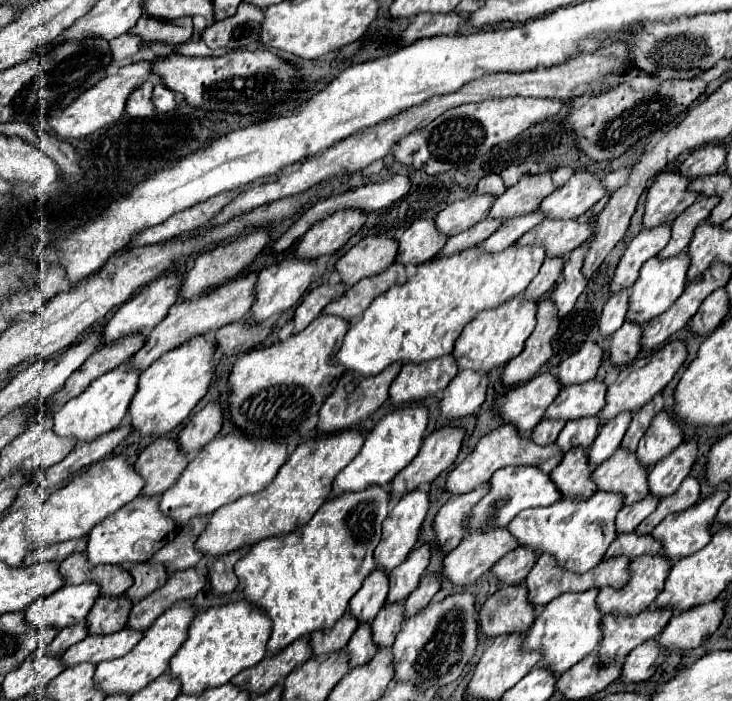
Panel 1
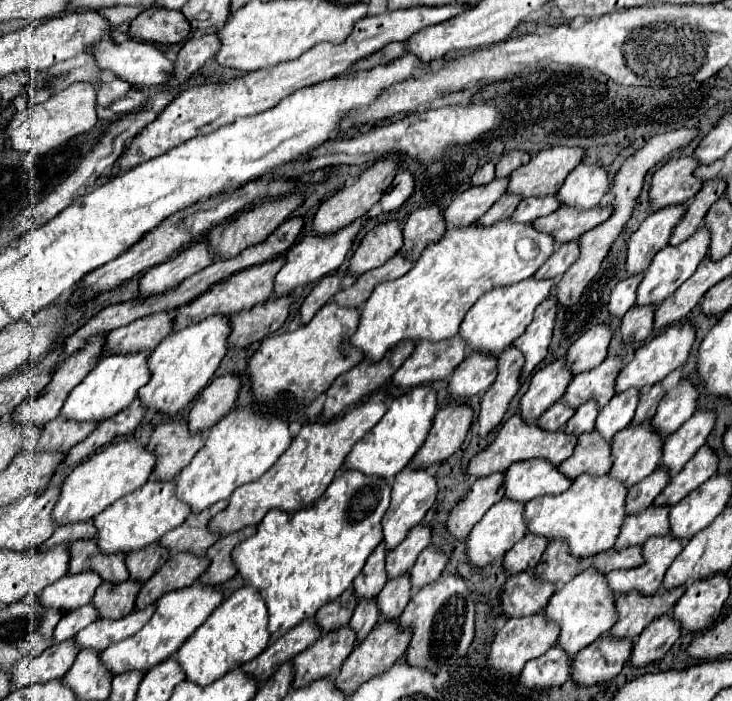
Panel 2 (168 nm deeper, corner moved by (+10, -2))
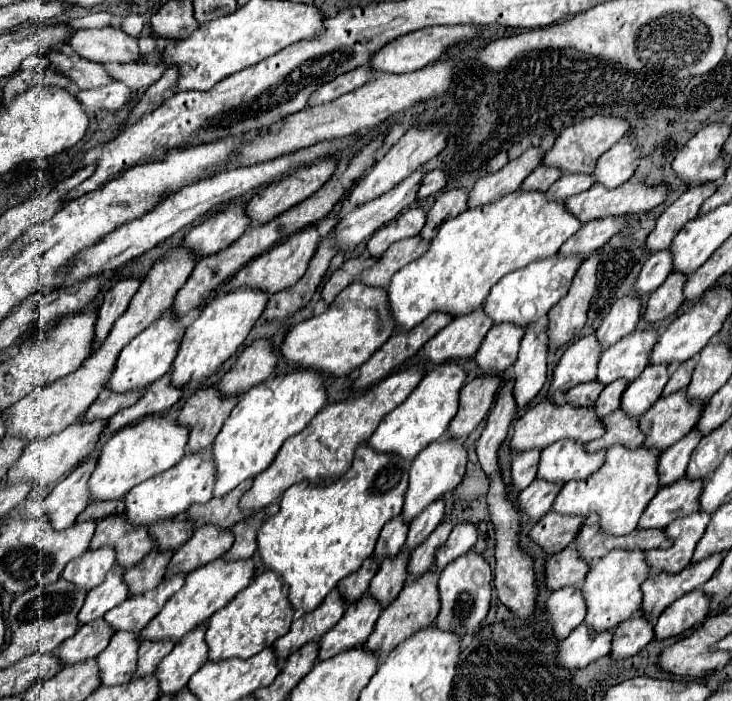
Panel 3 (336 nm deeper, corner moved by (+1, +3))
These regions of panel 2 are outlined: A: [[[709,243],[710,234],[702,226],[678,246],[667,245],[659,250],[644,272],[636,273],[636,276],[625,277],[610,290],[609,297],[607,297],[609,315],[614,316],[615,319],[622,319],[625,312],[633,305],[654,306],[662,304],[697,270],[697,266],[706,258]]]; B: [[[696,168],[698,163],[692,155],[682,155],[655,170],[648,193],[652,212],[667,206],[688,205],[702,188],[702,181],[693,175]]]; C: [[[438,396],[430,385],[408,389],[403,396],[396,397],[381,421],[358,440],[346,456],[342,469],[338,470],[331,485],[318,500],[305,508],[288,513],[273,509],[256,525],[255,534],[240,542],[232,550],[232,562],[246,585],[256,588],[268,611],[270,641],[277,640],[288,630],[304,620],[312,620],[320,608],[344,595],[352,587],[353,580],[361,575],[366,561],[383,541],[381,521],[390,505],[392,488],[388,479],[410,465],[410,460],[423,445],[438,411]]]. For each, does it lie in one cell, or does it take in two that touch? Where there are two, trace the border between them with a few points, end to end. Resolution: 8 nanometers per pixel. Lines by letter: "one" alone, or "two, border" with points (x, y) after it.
A: two, border (642, 273), (635, 290), (635, 304)
B: one
C: two, border (342, 469), (359, 470), (366, 475), (378, 475), (386, 481)

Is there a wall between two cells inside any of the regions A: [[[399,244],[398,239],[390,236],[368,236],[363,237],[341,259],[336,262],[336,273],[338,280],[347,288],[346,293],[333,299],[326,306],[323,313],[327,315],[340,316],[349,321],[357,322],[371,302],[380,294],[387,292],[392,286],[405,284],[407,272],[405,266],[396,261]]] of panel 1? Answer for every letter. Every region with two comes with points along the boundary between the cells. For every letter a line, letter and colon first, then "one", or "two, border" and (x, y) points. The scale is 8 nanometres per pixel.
A: two, border (395, 261), (382, 271), (363, 277), (347, 289)

